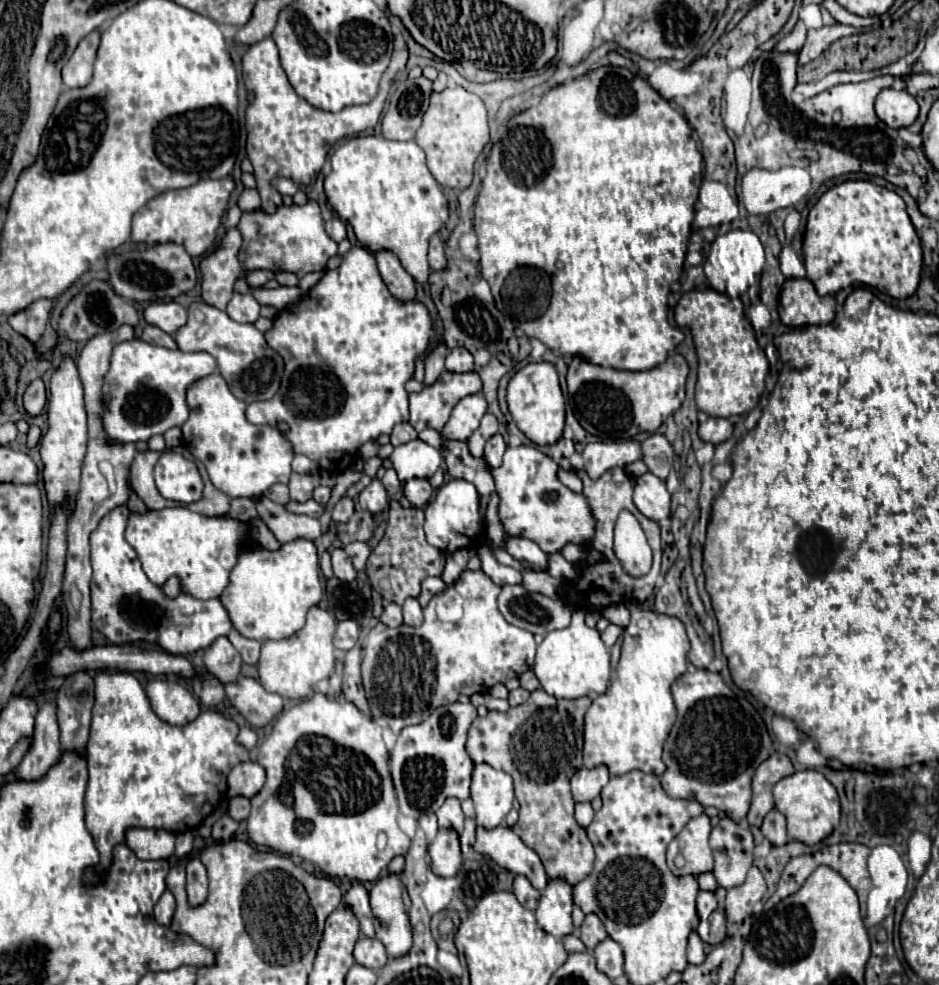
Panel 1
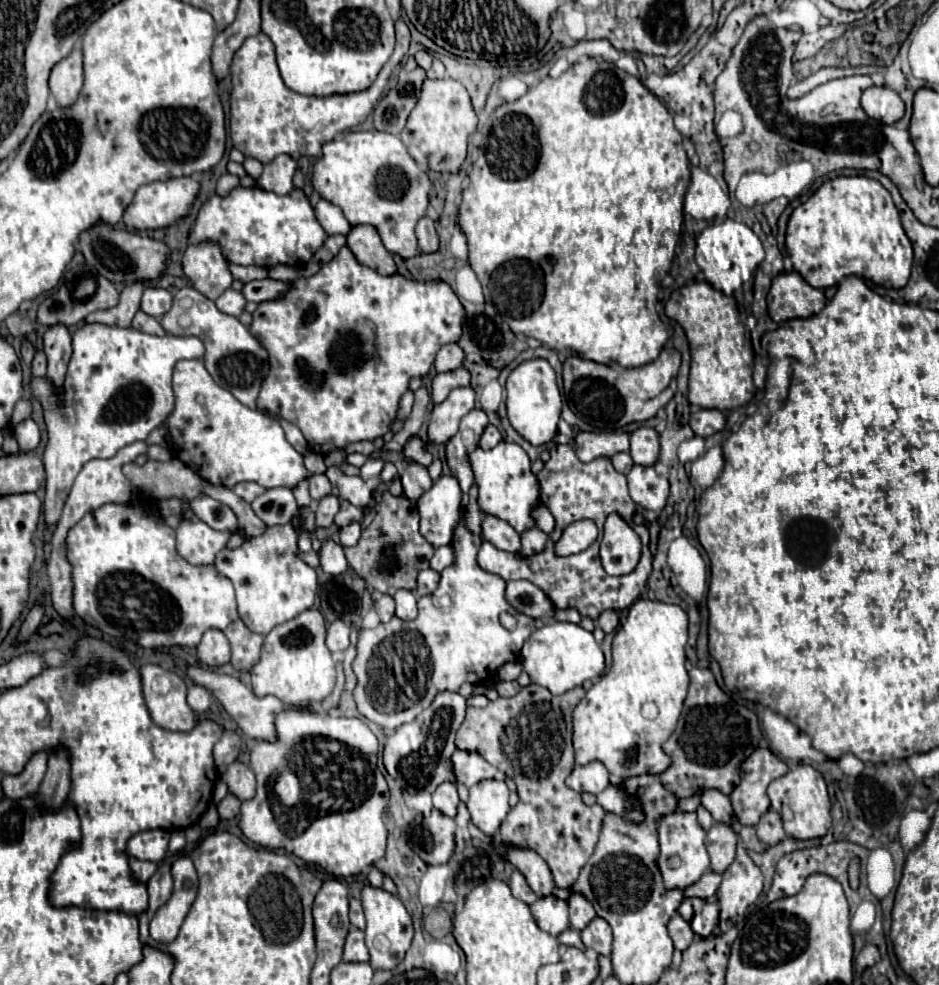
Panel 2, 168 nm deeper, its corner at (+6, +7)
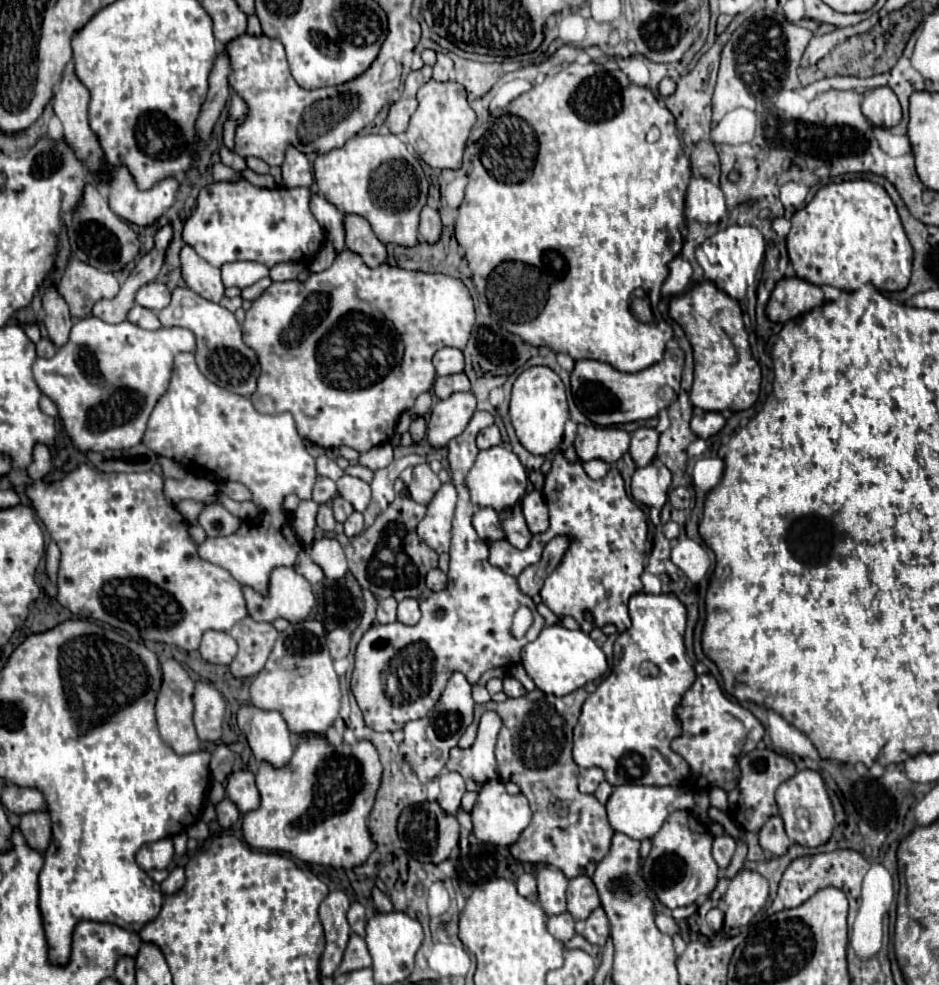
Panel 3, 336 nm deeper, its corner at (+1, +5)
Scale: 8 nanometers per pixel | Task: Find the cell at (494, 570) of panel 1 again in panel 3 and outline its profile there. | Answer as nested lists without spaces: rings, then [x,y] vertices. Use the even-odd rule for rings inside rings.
[[[557,452],[545,476],[543,496],[551,514],[549,530],[535,534],[533,542],[523,552],[507,540],[491,542],[489,562],[511,576],[519,576],[527,566],[541,560],[541,552],[551,538],[567,534],[573,538],[573,544],[561,564],[545,578],[541,588],[543,604],[557,616],[573,616],[585,632],[603,628],[605,624],[615,624],[619,632],[627,630],[631,626],[627,602],[633,594],[643,590],[639,576],[645,570],[647,520],[635,500],[629,498],[621,472],[611,466],[605,478],[591,480],[583,470],[583,462],[569,462],[563,452]],[[587,612],[591,612],[593,620],[585,618]]]

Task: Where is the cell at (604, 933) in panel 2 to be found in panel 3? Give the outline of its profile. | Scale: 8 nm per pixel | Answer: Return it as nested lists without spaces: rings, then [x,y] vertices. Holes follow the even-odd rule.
[[[603,908],[593,910],[593,914],[585,920],[585,930],[583,930],[585,940],[589,940],[591,944],[605,948],[607,938],[609,938],[609,920],[603,912]]]

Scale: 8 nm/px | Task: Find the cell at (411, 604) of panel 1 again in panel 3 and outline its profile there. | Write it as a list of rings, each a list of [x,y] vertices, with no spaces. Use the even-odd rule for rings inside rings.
[[[405,598],[399,602],[397,608],[397,620],[403,624],[417,624],[421,618],[421,610],[419,610],[419,602],[415,598]]]

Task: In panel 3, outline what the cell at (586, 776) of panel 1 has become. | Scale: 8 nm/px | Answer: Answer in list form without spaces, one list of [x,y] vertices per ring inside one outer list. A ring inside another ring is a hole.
[[[601,768],[581,770],[581,774],[579,774],[579,790],[587,792],[587,794],[593,794],[603,780],[605,780],[605,774],[603,774]]]

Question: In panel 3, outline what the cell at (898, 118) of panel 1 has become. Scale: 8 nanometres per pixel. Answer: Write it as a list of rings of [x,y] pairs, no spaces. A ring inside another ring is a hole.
[[[873,88],[865,92],[863,106],[861,106],[865,118],[873,122],[873,126],[893,128],[901,122],[901,104],[891,88]]]

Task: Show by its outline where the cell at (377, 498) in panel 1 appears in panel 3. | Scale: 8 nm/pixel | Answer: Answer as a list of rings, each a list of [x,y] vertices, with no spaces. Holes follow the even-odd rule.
[[[341,476],[337,480],[337,488],[339,488],[339,496],[343,496],[347,502],[351,502],[357,512],[363,512],[371,502],[371,488],[361,478]]]

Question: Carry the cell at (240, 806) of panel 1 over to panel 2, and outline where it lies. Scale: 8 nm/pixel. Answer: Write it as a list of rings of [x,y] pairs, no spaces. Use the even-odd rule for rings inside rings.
[[[226,794],[226,798],[218,804],[218,814],[222,820],[232,820],[240,812],[240,800],[234,794]]]

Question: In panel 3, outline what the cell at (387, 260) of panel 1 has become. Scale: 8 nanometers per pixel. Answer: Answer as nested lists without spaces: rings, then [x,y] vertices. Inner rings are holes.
[[[349,214],[345,216],[345,232],[347,232],[347,248],[363,258],[369,268],[377,268],[387,262],[387,248],[373,234],[369,222],[361,216]]]

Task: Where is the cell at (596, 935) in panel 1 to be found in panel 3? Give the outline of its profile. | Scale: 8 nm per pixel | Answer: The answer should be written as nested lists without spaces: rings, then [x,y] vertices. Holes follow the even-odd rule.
[[[577,876],[569,880],[567,910],[575,920],[587,920],[587,916],[599,908],[599,894],[589,876]]]

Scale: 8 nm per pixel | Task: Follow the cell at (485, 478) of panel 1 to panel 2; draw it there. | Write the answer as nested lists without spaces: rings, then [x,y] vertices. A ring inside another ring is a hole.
[[[472,486],[470,490],[470,502],[468,502],[468,508],[466,508],[466,514],[464,514],[464,524],[470,532],[474,534],[480,534],[480,524],[482,524],[482,510],[478,508],[478,502],[476,502],[476,496],[478,496],[478,488]]]

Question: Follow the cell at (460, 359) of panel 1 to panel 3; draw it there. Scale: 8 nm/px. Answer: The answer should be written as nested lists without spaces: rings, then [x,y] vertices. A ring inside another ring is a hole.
[[[441,348],[435,356],[433,356],[433,364],[437,368],[437,376],[449,376],[449,374],[457,374],[463,372],[463,352],[459,348]]]

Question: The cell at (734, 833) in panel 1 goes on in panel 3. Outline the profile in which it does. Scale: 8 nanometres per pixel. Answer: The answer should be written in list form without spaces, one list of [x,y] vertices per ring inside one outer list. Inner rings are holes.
[[[727,834],[715,836],[715,840],[713,840],[713,858],[717,860],[721,870],[725,870],[729,866],[735,848],[737,848],[737,842],[731,836],[727,836]]]

